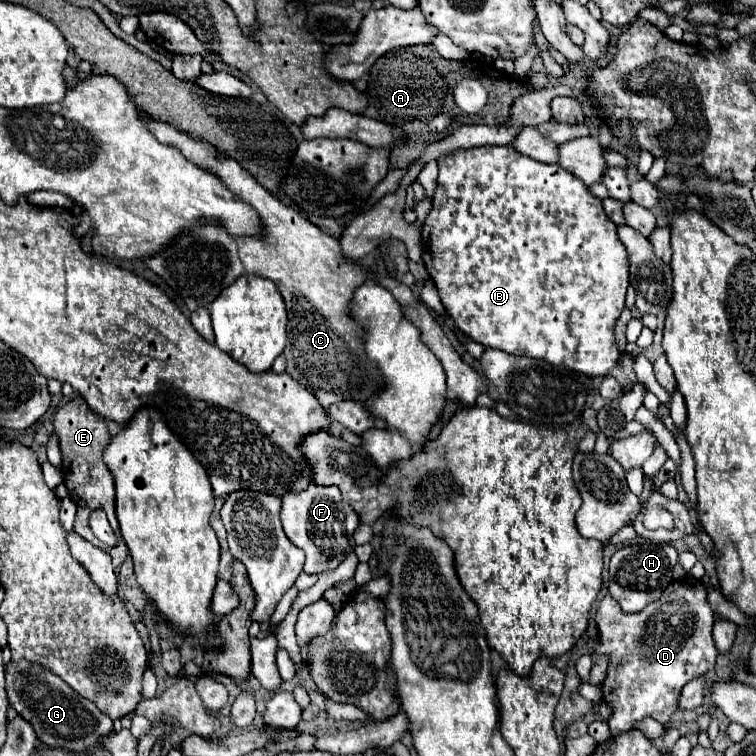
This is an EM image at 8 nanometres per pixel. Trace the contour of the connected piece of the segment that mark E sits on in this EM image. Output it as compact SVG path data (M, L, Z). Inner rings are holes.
M78 397L78 399L72 399L68 401L64 407L58 409L56 413L56 419L54 419L54 429L60 437L60 449L62 449L62 477L64 477L64 483L70 491L70 499L76 503L78 507L78 513L74 521L74 531L80 533L82 537L88 537L90 543L94 543L97 547L104 549L106 553L110 553L112 561L114 561L114 567L120 567L124 563L124 559L128 557L128 547L122 539L122 533L120 533L120 527L118 527L118 519L116 519L116 491L114 491L114 477L110 473L110 469L106 467L104 459L102 459L102 453L106 449L106 445L110 443L110 431L106 427L106 421L98 415L94 415L88 407L88 403ZM96 509L104 509L107 514L107 518L112 527L114 527L114 533L118 537L118 545L116 547L106 547L101 541L96 539L96 535L90 531L90 525L88 525L88 517L92 511Z

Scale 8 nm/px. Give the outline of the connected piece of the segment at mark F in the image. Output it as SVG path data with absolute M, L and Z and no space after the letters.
M310 485L310 489L302 493L286 493L286 497L282 497L282 527L286 537L306 553L304 571L324 573L336 569L346 555L354 551L358 515L342 499L338 489Z

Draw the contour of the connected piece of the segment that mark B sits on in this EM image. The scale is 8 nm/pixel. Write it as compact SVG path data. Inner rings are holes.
M510 145L474 147L468 151L458 149L452 155L446 155L444 159L440 159L438 165L440 165L440 177L438 177L438 187L432 199L432 211L428 213L422 225L422 249L424 249L426 271L430 273L434 285L438 287L442 305L446 307L446 311L450 313L458 329L470 339L474 339L476 343L482 343L484 347L500 349L506 353L518 353L526 357L538 357L538 359L550 361L552 365L562 365L562 367L586 373L588 377L610 373L616 367L616 361L620 355L614 341L614 325L624 309L624 297L630 285L630 271L628 271L628 251L616 235L616 225L604 213L602 201L596 195L592 195L588 185L582 183L570 171L562 169L560 165L538 163L518 153Z

